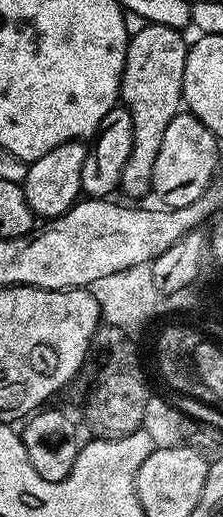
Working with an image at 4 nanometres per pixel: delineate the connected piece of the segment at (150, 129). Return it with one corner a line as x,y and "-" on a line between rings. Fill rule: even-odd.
140,25
140,30
130,35
125,56
123,79
119,85
122,105
133,116
133,152
123,169
119,181
119,190
127,193
131,200
143,200
146,194
152,193
153,164
157,164
157,152
161,152
161,139
165,136
165,128
169,128
169,120
181,113
183,106
183,77
185,76
185,60
189,49
188,39
184,31
165,28
164,26

